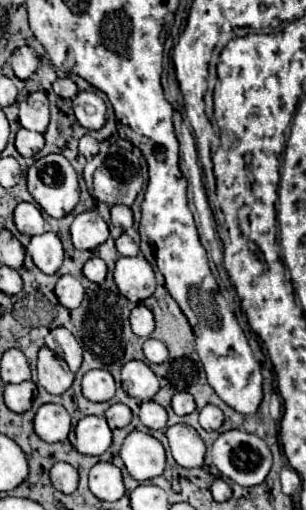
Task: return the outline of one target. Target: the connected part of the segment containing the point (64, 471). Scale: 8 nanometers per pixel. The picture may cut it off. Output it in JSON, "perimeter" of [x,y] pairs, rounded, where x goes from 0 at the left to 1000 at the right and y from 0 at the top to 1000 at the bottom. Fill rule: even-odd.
{"perimeter":[[[183,908],[163,924],[170,951],[203,967],[242,967],[255,955],[255,924],[222,908]]]}

